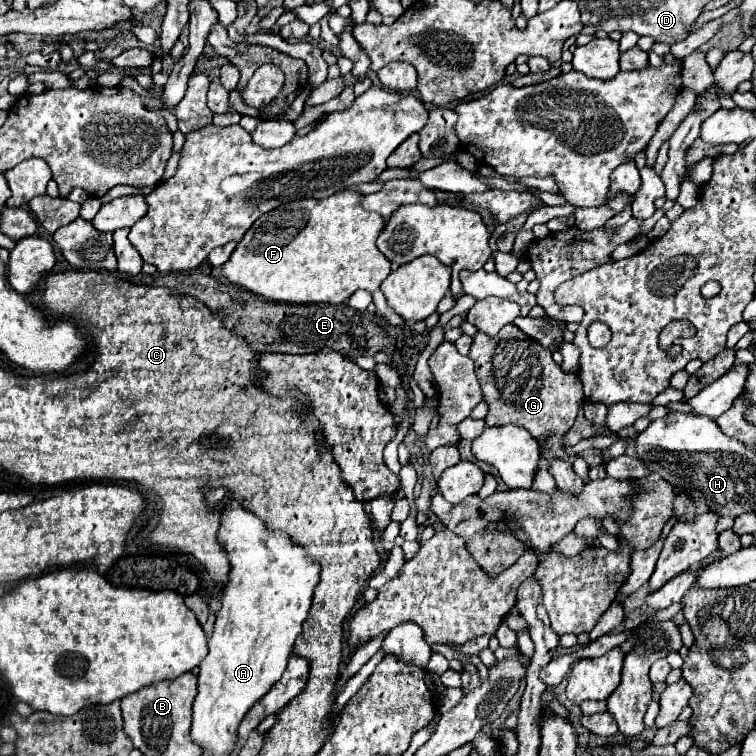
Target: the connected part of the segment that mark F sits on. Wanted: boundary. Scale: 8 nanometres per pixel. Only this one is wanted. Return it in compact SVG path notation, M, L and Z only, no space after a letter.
M346 189L328 199L288 201L262 215L222 265L230 283L284 303L344 303L354 291L376 291L390 275L390 261L382 257L376 239L384 217L362 209L362 195Z

